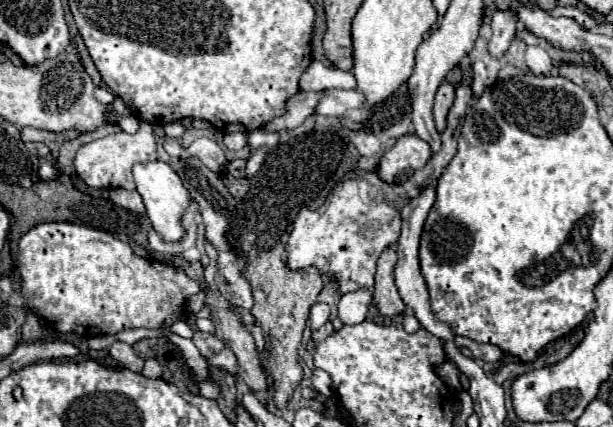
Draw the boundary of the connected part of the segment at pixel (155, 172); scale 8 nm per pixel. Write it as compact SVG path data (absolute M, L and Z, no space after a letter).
M146 162L146 164L134 166L134 182L136 182L138 194L144 200L146 214L148 214L148 220L152 222L152 228L160 234L164 242L180 242L186 234L182 226L182 216L190 206L190 194L184 188L178 174L164 162Z

